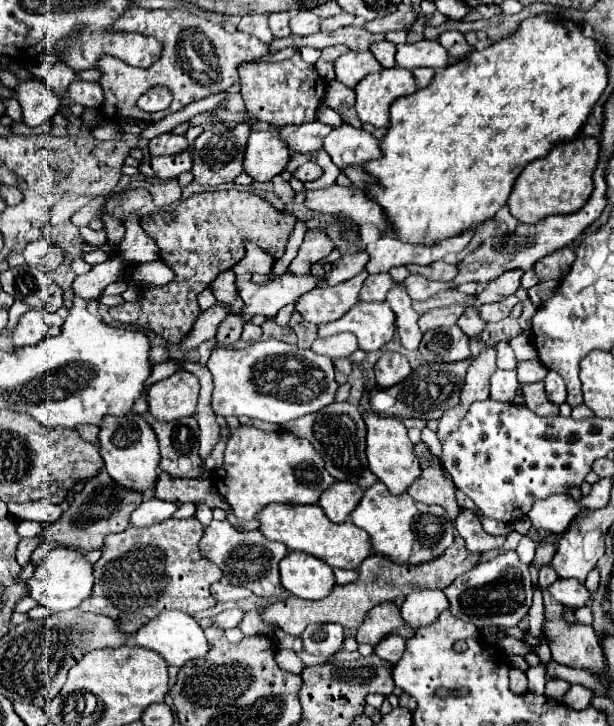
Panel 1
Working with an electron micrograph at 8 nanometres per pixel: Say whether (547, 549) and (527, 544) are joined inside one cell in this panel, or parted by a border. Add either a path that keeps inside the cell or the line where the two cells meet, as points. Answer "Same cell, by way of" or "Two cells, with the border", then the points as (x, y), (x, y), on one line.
Two cells, with the border (531, 564), (535, 556), (537, 544)

